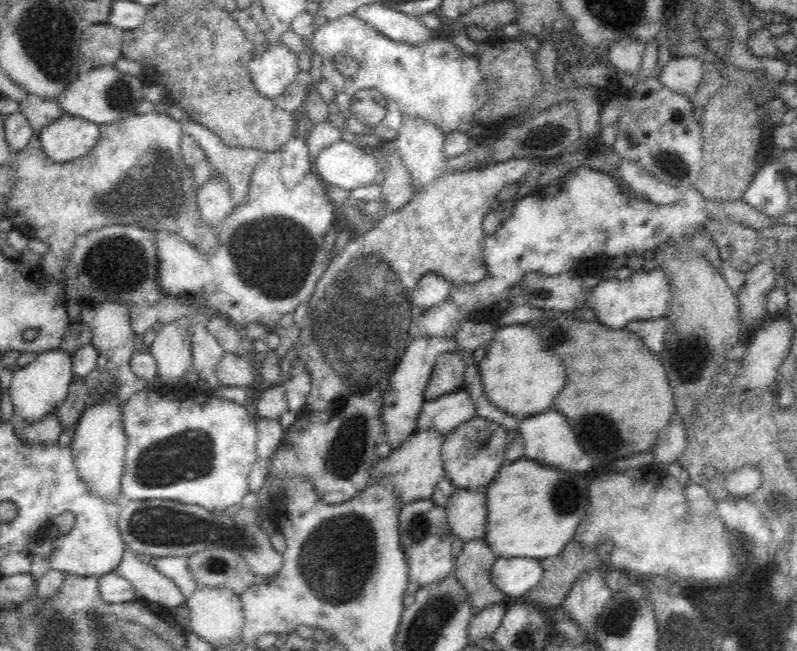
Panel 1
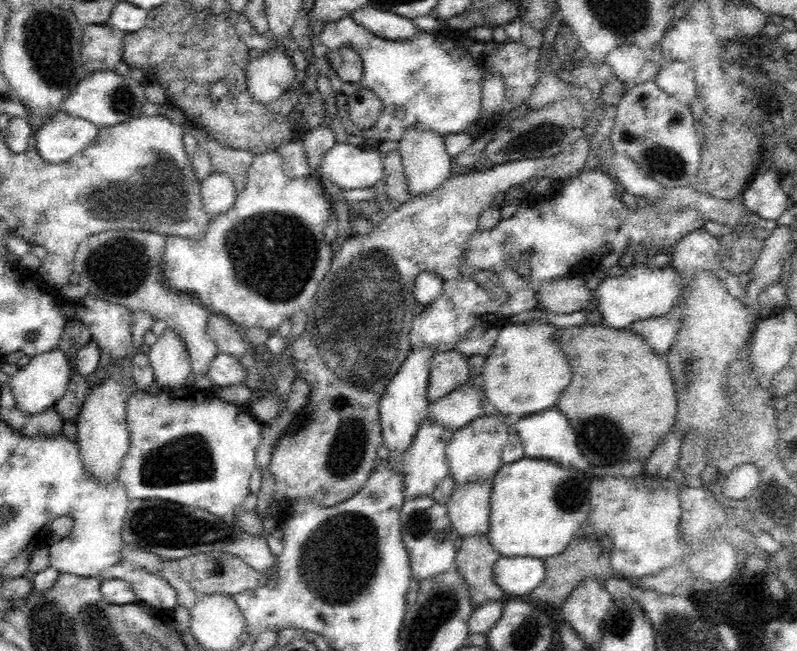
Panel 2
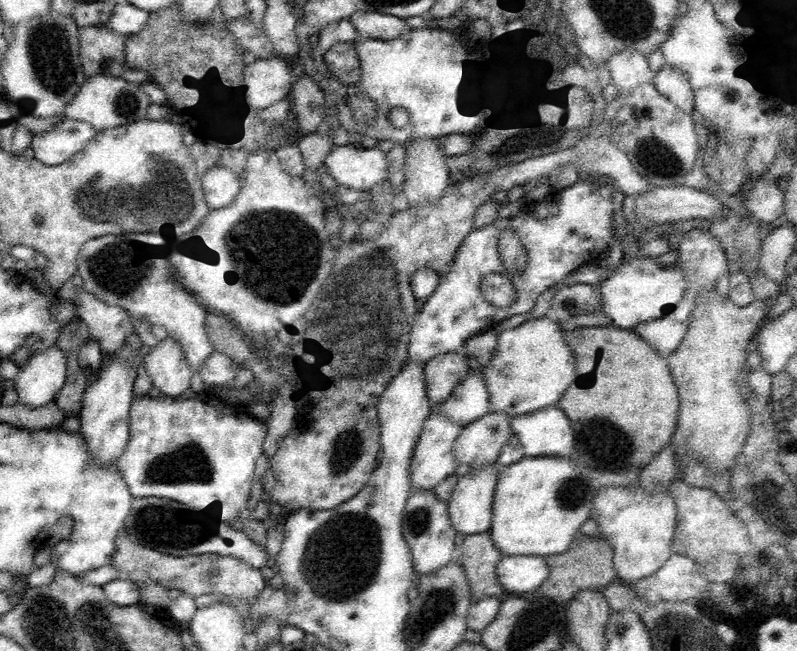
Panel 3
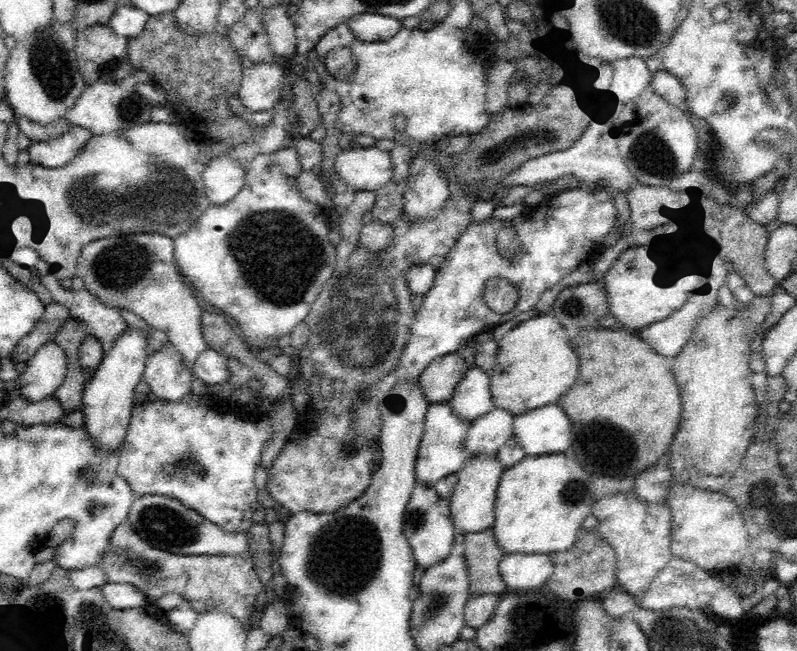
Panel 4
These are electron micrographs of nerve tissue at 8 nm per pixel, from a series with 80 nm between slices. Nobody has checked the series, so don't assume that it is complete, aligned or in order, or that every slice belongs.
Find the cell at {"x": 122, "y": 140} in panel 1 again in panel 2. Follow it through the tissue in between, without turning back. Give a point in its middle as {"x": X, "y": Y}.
{"x": 136, "y": 175}

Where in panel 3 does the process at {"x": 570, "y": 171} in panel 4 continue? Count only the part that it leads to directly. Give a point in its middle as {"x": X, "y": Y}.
{"x": 357, "y": 337}

